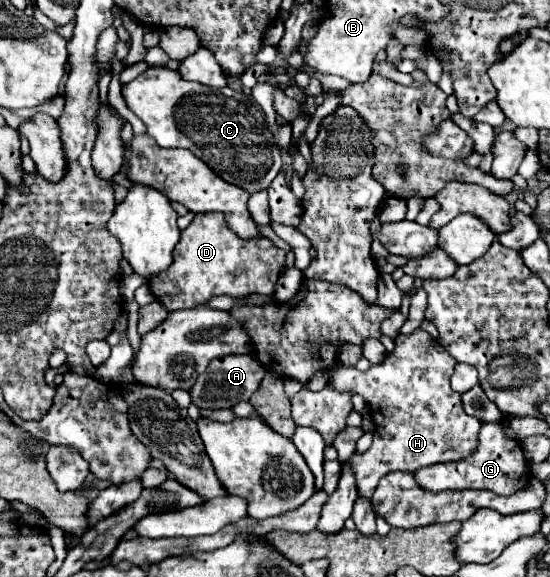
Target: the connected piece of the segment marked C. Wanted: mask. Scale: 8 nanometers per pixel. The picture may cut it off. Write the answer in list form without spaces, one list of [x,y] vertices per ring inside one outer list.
[[[148,68],[136,80],[122,86],[122,96],[128,108],[146,124],[148,134],[158,142],[158,146],[190,150],[194,156],[204,160],[222,180],[236,184],[250,194],[266,190],[282,168],[282,154],[274,142],[272,132],[266,126],[264,112],[242,90],[232,90],[232,88],[214,90],[184,80],[176,70]]]

